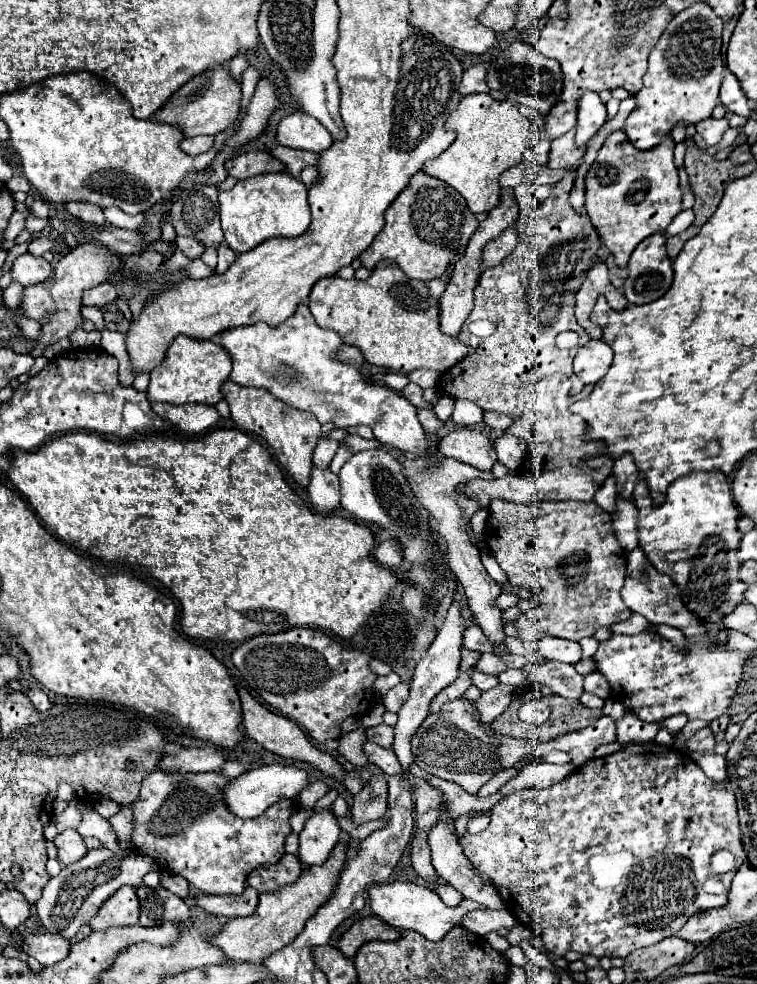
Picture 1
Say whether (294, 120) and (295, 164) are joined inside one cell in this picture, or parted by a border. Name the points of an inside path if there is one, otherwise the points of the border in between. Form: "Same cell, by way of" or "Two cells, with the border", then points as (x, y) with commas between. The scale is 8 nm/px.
Two cells, with the border (279, 144), (291, 149), (300, 149), (303, 151), (320, 154)

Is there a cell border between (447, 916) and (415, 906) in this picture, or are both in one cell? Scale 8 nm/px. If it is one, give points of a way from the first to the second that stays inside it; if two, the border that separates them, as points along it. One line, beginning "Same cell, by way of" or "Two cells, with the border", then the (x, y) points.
Same cell, by way of (425, 914)

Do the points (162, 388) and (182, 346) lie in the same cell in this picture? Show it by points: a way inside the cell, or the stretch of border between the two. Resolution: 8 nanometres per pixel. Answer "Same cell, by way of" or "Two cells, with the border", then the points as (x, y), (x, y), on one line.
Same cell, by way of (161, 391), (178, 390), (181, 377)

